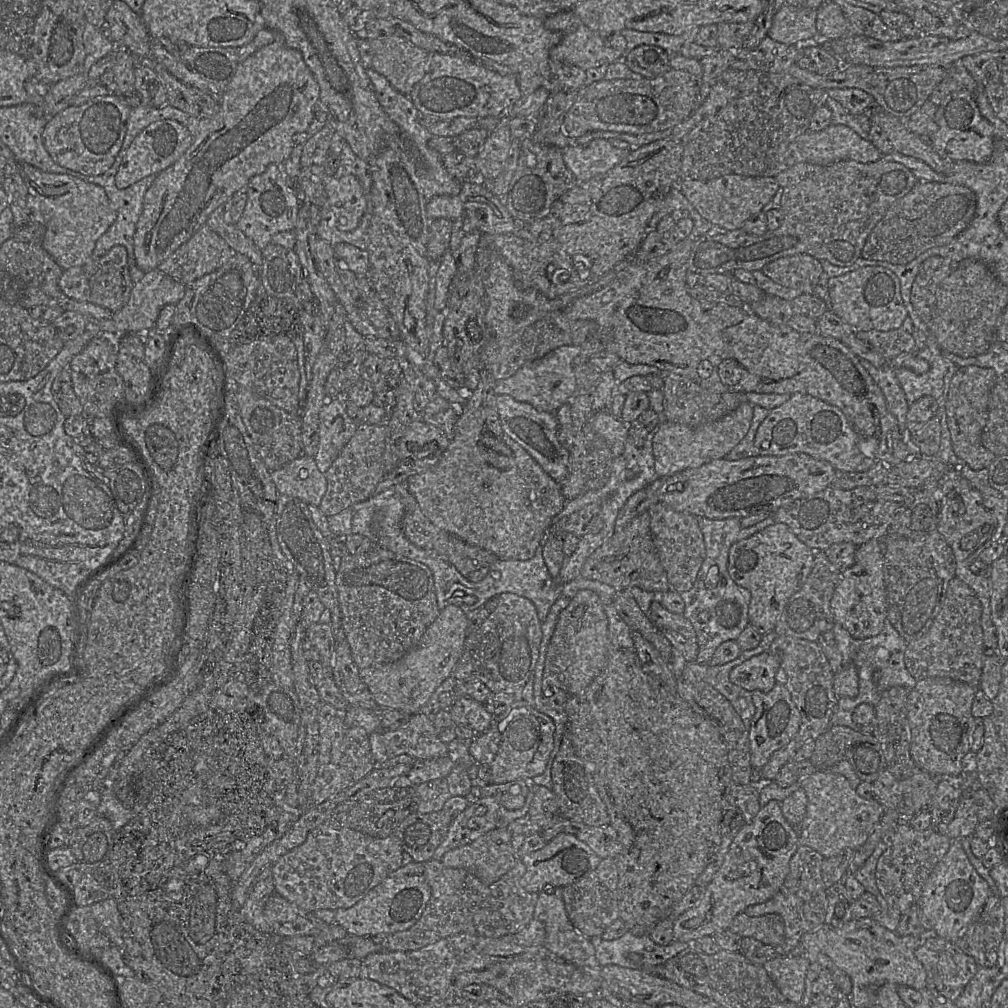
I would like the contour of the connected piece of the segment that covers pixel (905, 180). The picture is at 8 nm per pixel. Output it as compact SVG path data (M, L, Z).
M879 159L861 163L855 160L840 160L830 165L806 162L795 163L775 176L783 189L780 210L783 214L781 225L763 235L749 234L742 228L715 236L702 235L695 238L688 260L688 271L704 276L712 273L731 274L736 269L750 272L761 270L767 263L784 256L808 254L818 260L827 260L836 266L850 266L861 255L869 234L882 219L888 208L908 194L918 182L916 176L904 165Z

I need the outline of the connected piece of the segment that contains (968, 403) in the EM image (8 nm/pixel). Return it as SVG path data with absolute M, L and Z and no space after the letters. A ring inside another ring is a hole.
M974 365L958 367L950 381L949 391L944 401L946 423L953 451L973 470L988 468L996 457L983 446L981 441L982 430L988 418L988 398L996 376L991 368Z

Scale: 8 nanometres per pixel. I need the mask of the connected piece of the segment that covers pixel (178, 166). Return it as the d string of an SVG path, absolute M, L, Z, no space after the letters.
M282 39L269 44L240 62L219 102L219 111L208 118L189 116L185 127L193 137L189 149L173 165L159 173L144 197L143 211L134 235L134 257L145 274L157 267L187 242L210 214L225 204L249 180L270 164L283 164L291 154L296 137L311 124L320 97L319 85L300 51L288 47Z

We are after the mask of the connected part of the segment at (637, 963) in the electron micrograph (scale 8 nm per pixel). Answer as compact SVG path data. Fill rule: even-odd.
M630 931L616 940L608 941L602 937L593 937L590 940L601 967L616 965L636 970L648 970L662 965L692 947L692 943L679 941L660 946L649 934L636 935Z

